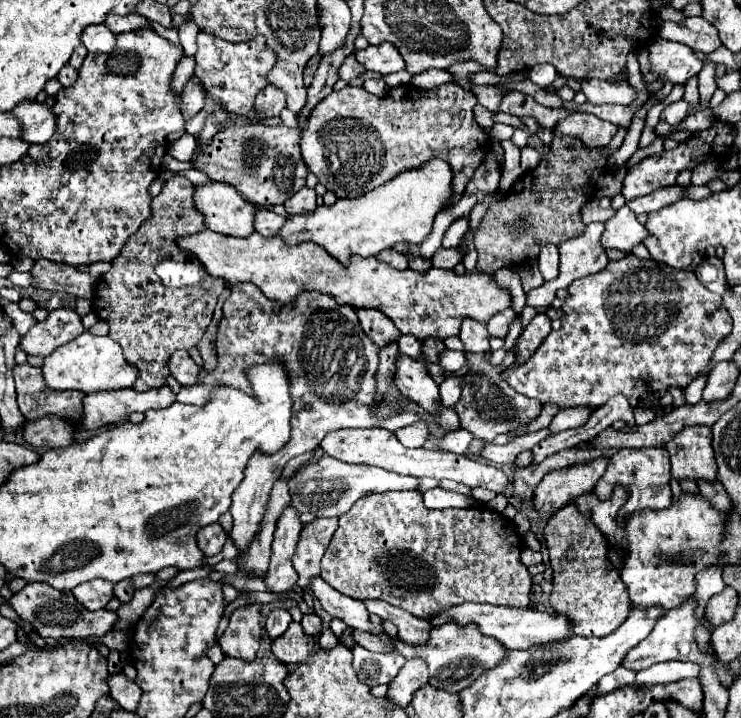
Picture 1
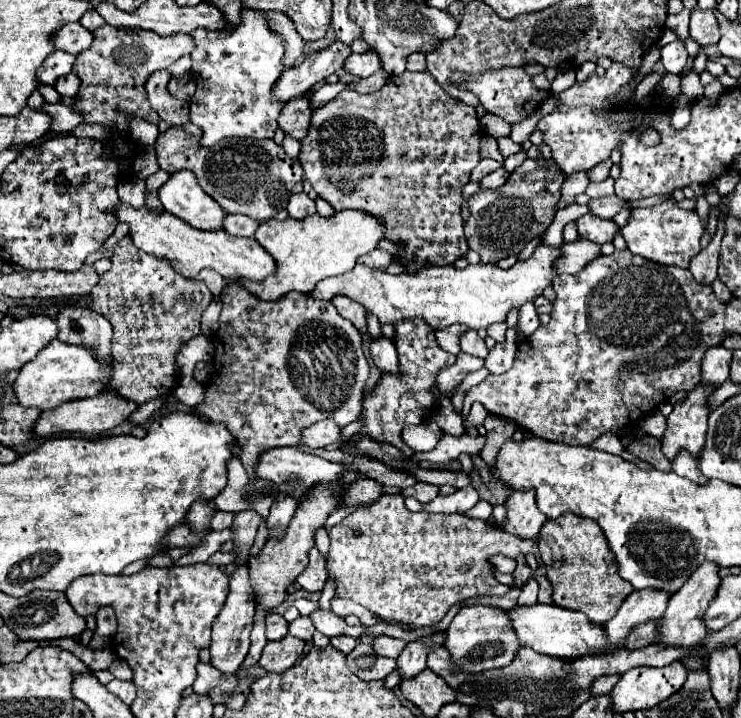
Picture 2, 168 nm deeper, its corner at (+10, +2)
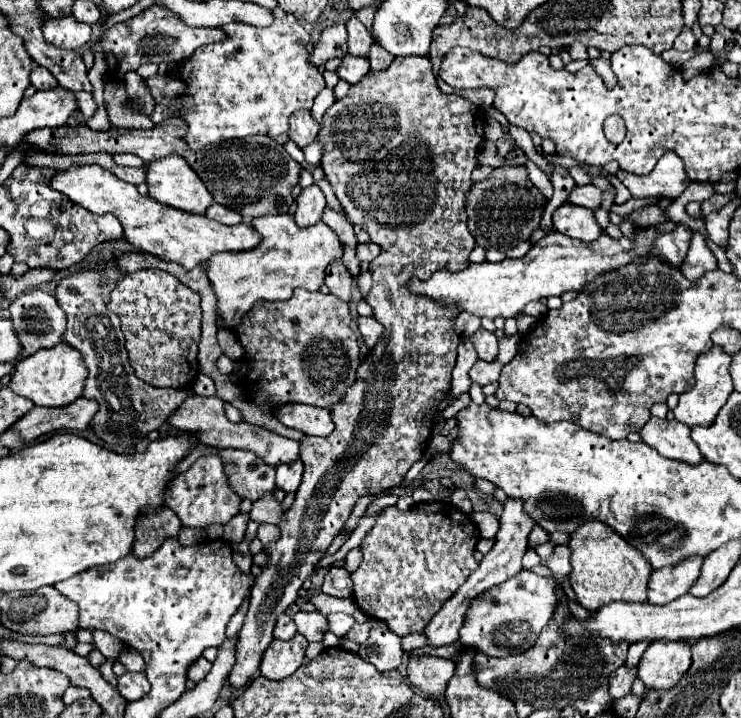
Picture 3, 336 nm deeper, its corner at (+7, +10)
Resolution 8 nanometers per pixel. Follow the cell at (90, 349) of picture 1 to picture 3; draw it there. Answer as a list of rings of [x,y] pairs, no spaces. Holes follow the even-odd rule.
[[[68,343],[54,345],[50,349],[40,349],[32,357],[24,357],[20,363],[16,363],[10,387],[18,395],[34,401],[36,405],[42,407],[64,407],[74,403],[86,385],[88,369],[84,363],[84,357],[80,355],[78,349],[68,347]]]

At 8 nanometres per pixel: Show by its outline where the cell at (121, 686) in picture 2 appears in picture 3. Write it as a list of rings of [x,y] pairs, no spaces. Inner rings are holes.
[[[126,671],[118,677],[118,691],[126,701],[140,699],[144,697],[144,693],[148,693],[148,679],[144,677],[144,673]]]

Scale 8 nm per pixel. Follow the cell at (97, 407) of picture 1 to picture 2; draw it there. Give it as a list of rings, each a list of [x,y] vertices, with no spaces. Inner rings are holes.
[[[101,393],[97,397],[89,397],[89,399],[81,399],[81,401],[69,401],[65,405],[59,405],[57,409],[43,411],[41,417],[37,419],[37,429],[33,429],[33,433],[37,433],[37,437],[49,437],[49,435],[59,435],[59,433],[99,435],[103,431],[117,427],[135,409],[137,409],[137,403],[133,403],[133,401],[125,401],[113,393]]]

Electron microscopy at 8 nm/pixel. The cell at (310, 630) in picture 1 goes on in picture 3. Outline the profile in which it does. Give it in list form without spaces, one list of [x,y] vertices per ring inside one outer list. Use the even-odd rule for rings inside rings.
[[[298,611],[294,615],[294,623],[298,627],[298,633],[304,635],[308,641],[322,641],[322,635],[328,631],[328,621],[320,613]]]

